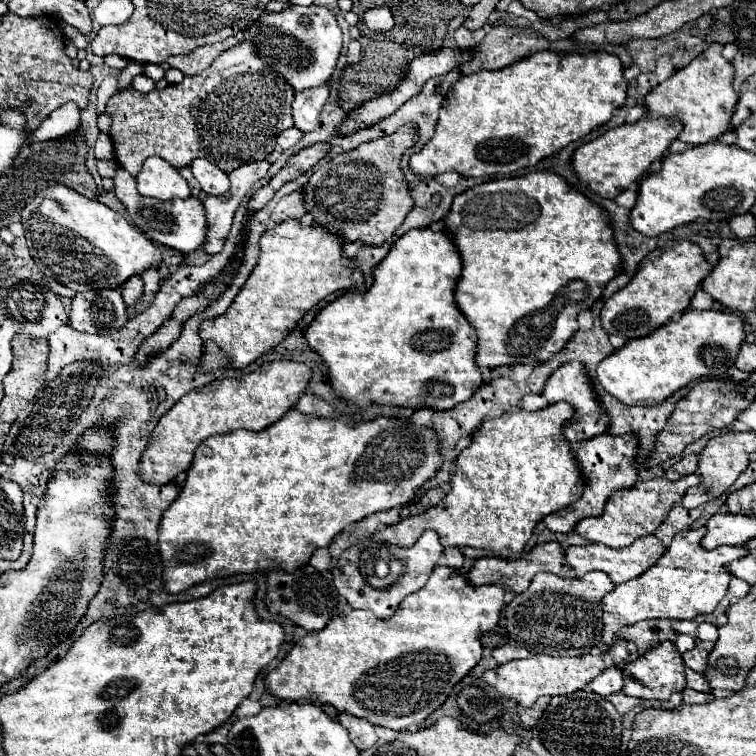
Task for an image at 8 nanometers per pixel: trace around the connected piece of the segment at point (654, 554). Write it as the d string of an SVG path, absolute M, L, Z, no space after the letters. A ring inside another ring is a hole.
M646 536L640 538L638 542L634 542L632 546L626 548L608 548L604 544L588 544L588 546L570 546L566 550L566 562L574 568L576 576L584 576L592 570L602 570L610 576L610 580L614 584L624 584L636 576L640 576L642 572L646 572L650 566L654 566L658 562L658 558L664 554L664 546L656 536Z

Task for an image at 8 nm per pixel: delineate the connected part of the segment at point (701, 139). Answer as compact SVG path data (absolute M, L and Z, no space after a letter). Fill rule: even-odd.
M712 44L706 52L702 52L698 58L694 58L688 66L680 68L668 80L660 82L646 96L648 116L652 116L652 118L678 116L684 122L684 130L680 134L682 142L698 146L698 144L716 140L720 134L724 134L728 130L736 102L738 102L738 94L734 92L732 82L734 82L732 62L722 56L722 44Z

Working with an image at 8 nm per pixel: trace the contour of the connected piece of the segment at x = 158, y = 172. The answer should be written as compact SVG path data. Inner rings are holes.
M152 156L144 162L142 172L136 176L138 190L142 196L152 196L158 200L174 200L174 198L190 198L188 182L180 176L176 168L172 168L166 160Z

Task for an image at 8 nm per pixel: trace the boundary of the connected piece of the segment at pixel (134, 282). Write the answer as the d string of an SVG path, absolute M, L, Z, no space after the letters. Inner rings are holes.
M132 278L130 282L126 282L126 286L122 286L122 294L124 294L124 302L126 302L128 306L136 304L136 300L138 300L138 298L142 296L142 286L144 286L142 278Z

